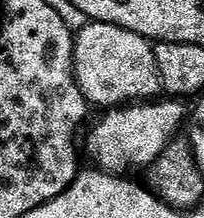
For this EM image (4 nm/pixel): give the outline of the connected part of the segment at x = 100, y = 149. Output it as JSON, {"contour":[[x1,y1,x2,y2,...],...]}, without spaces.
{"contour":[[173,97,166,98,164,101,166,103,161,103,162,101,149,101,149,102,146,102,144,105,122,105,116,109,106,110,104,114,102,114,105,116,103,116,102,119,99,120,98,123,94,125,93,128,91,128,92,126,88,128,88,131,90,130,89,136,87,136,88,135,88,131,87,131,87,134,84,136,84,139,83,139,84,154,86,151,86,153,89,154,90,157,93,158,95,162,97,162,94,164,96,164,96,166,100,168,100,170,108,171,118,177,124,176,126,173,133,173,129,171,137,171,140,169,140,167,141,167,141,170,148,169,148,167,150,167,150,165,153,164,155,160,157,160,159,156,163,154,163,152,165,152,165,148,168,147,170,143,174,142,174,140,178,138,179,132,177,132,177,130,180,129,181,122,183,122,184,119,186,122,186,119,187,119,187,111,185,115,185,107,183,104,181,104,184,102,178,101,176,98,173,98]]}

